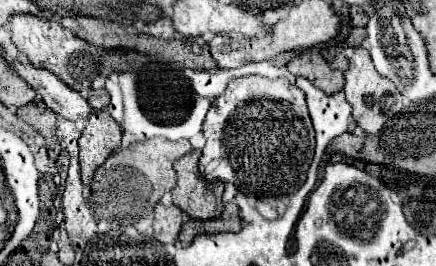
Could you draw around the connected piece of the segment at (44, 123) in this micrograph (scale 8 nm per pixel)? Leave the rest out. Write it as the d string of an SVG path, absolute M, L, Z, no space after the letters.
M31 102L23 108L17 110L17 116L21 120L25 120L29 124L29 118L31 118L31 126L45 138L47 142L47 148L49 148L49 158L57 158L59 152L61 152L61 146L57 142L57 136L55 136L55 114L41 102Z

